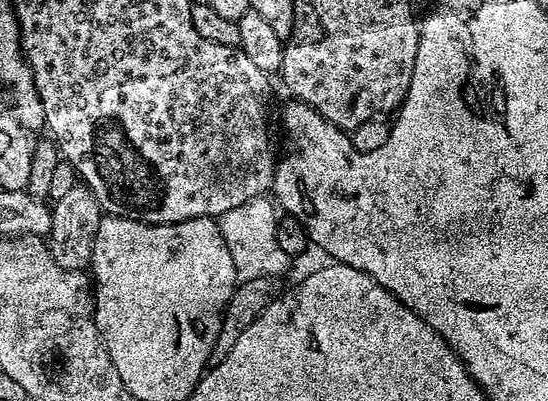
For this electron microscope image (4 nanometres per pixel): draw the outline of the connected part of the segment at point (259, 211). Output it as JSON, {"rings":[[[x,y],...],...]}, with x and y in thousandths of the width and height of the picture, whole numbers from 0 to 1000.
{"rings":[[[484,489],[460,494],[449,509],[401,536],[396,546],[401,584],[422,628],[423,656],[429,658],[434,696],[509,693],[526,663],[531,646],[509,618],[505,589],[505,556],[509,551],[500,506]]]}

